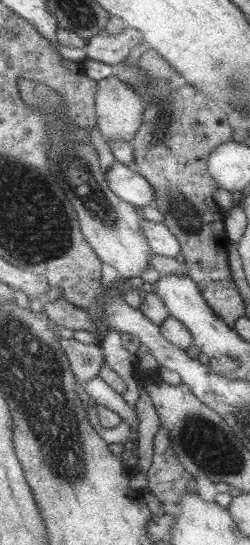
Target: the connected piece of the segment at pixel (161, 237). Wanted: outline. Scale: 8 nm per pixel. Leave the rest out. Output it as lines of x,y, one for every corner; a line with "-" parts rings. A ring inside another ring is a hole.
145,219
139,221
139,228
143,239
151,248
151,253
174,258
180,254
177,239
169,232
169,229
161,222
153,222

